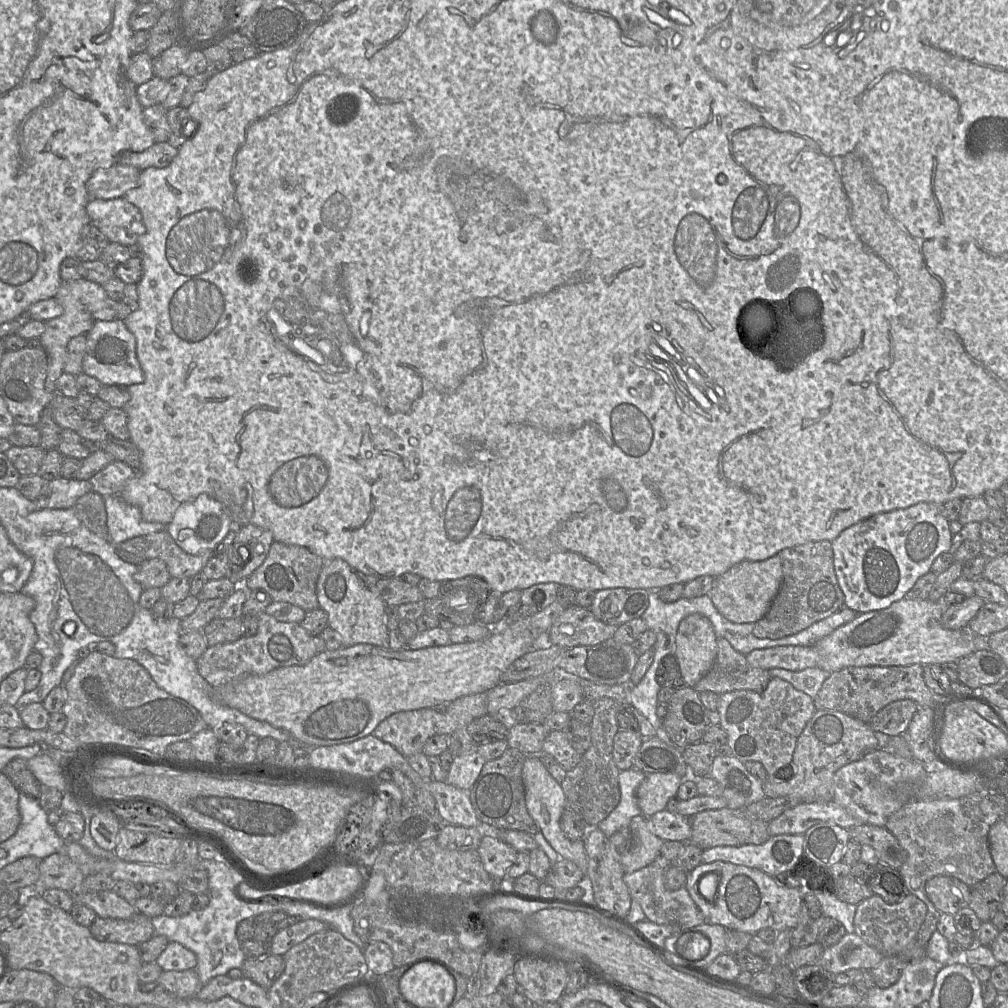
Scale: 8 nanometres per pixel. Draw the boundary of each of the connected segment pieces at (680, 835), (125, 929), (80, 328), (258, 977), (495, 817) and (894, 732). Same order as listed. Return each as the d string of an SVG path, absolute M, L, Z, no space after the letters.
M663 810L649 818L652 832L663 841L689 842L690 819L675 811Z
M140 913L127 920L96 917L89 928L92 936L99 941L136 946L154 935L152 919Z
M84 278L63 282L60 286L54 298L62 305L63 314L45 321L45 331L39 337L39 344L48 355L48 375L45 382L47 391L56 392L57 380L64 372L69 341L90 331L95 323L94 314L103 305L107 297L105 290L99 283Z
M267 954L262 958L245 958L242 976L259 986L269 989L282 975L285 962L282 955Z
M508 747L495 760L486 761L469 789L471 804L483 828L519 830L535 835L540 828L527 811L522 770L527 755Z
M912 700L894 701L878 711L869 724L874 732L882 732L890 737L898 736L907 730L918 710L919 707Z

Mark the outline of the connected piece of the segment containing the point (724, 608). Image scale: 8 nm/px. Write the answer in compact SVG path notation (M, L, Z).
M778 554L763 561L742 561L715 577L710 597L727 620L734 623L755 623L768 612L778 593L782 577L782 563Z

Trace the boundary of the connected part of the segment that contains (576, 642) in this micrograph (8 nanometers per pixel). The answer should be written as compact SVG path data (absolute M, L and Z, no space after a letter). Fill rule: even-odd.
M572 605L554 621L544 639L563 649L593 646L611 639L617 628L598 620L589 608Z

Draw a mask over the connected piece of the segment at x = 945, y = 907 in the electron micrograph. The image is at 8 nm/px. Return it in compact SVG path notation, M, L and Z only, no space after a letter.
M951 876L931 877L925 884L925 893L940 913L952 916L970 902L970 887Z

